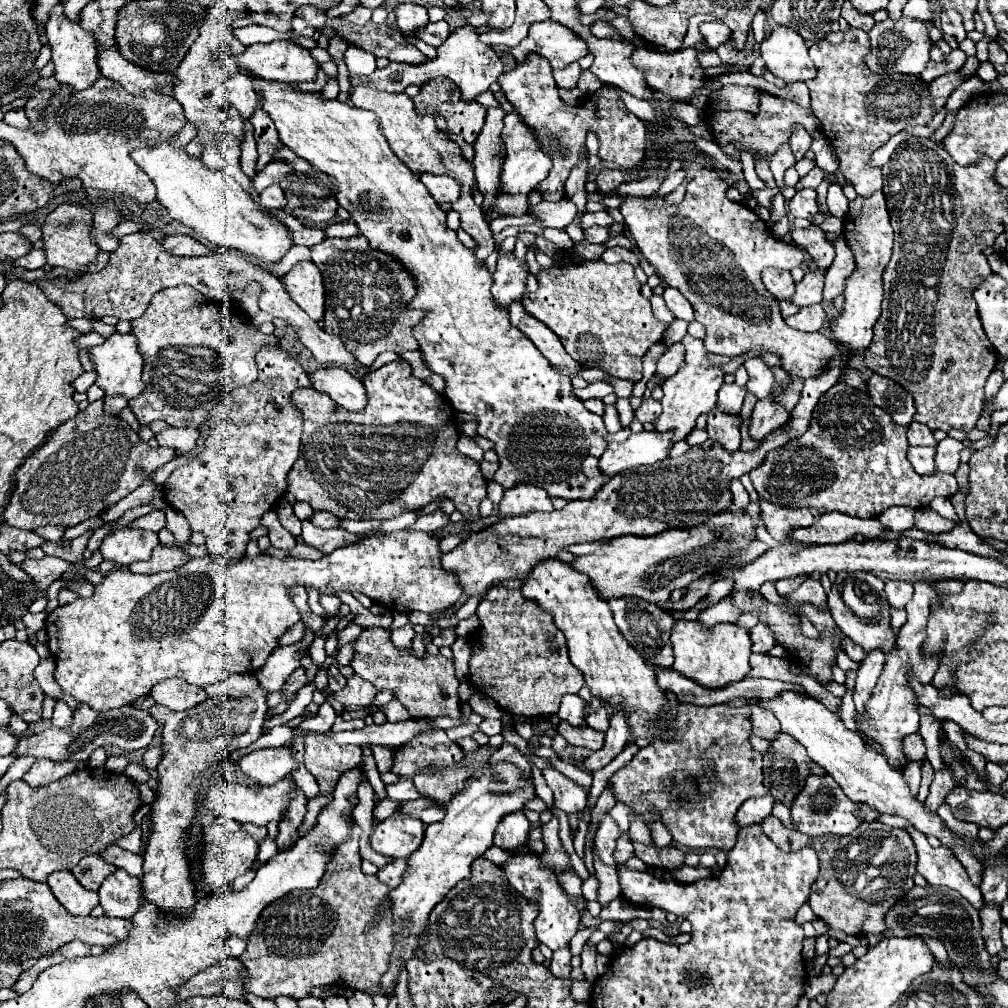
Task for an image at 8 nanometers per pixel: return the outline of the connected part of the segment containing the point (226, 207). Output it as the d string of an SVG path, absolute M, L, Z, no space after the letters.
M172 140L160 142L154 148L134 150L134 160L154 182L158 200L162 206L166 206L170 218L190 228L200 240L222 248L244 250L266 262L280 262L294 246L288 228L274 216L262 212L250 194L244 192L232 176L224 172L212 172L184 150L174 150Z

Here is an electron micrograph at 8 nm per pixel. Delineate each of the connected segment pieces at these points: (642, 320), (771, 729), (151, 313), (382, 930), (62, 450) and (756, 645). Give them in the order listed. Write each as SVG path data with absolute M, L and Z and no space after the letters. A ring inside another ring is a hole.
M564 258L562 264L564 268L540 272L538 290L524 294L524 308L560 338L580 366L600 368L614 378L638 382L644 354L664 338L668 324L652 314L650 300L640 294L642 284L636 280L634 268L626 262L606 264L604 260L572 264Z
M750 704L752 706L752 732L764 740L772 740L774 736L780 734L780 724L776 720L776 716L768 710L760 710L760 706Z
M186 284L174 286L158 292L146 312L138 320L132 320L132 334L138 338L144 358L142 380L146 384L142 396L128 400L138 422L164 420L174 428L198 428L206 420L208 410L226 392L232 392L236 386L248 386L258 378L254 356L260 348L280 342L274 334L266 336L254 328L238 326L244 320L244 312L226 318L216 306L204 304L206 298L194 288Z
M352 834L352 838L336 850L316 888L306 892L290 892L290 896L282 896L282 900L274 900L274 904L262 910L254 932L248 936L244 954L238 956L246 968L242 976L246 992L272 1000L278 996L290 996L298 1000L308 996L314 986L342 986L380 994L378 982L382 972L386 972L392 954L392 922L390 916L380 912L380 906L390 888L386 888L378 876L368 876L360 870L358 840L360 836Z
M96 400L88 404L86 410L80 410L76 418L62 422L54 434L48 438L46 444L34 450L26 458L26 462L16 472L16 488L10 496L10 502L6 504L4 518L10 526L24 528L24 530L36 530L40 526L76 526L88 518L100 516L104 510L108 510L112 504L128 496L132 490L136 490L146 476L156 472L160 466L170 462L176 456L176 450L172 448L150 448L146 442L140 440L140 436L130 428L128 422L124 422L118 416L106 416L102 410L102 400Z
M756 624L750 630L750 640L752 640L752 652L756 654L766 654L776 644L774 634L766 624Z

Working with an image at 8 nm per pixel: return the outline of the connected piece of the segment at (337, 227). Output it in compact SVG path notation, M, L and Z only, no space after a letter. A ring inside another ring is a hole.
M350 220L348 222L340 222L329 226L325 229L325 235L328 238L350 238L359 234L358 227L355 222Z

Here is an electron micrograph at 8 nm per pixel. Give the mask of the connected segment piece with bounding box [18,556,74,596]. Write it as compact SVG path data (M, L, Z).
M44 556L42 560L30 560L26 558L22 564L18 564L20 570L24 570L26 574L32 576L34 586L38 592L42 592L42 596L46 596L48 587L54 580L58 580L62 574L66 574L68 570L72 570L72 564L66 564L64 560L58 558L50 558Z

